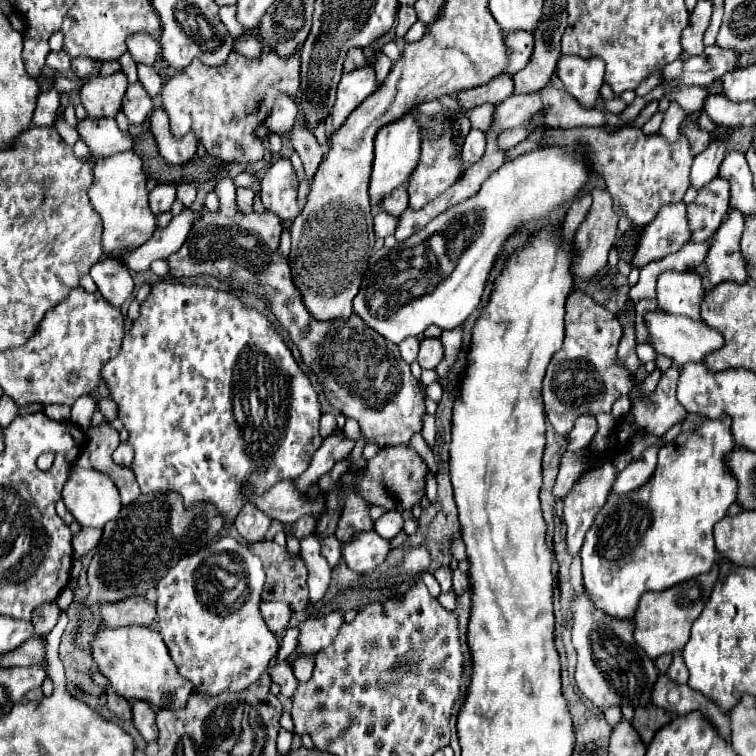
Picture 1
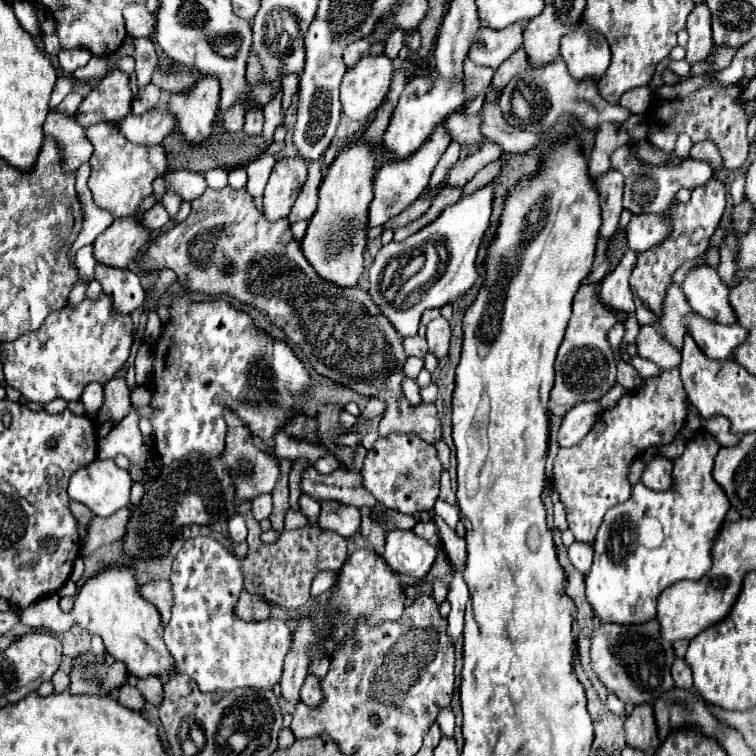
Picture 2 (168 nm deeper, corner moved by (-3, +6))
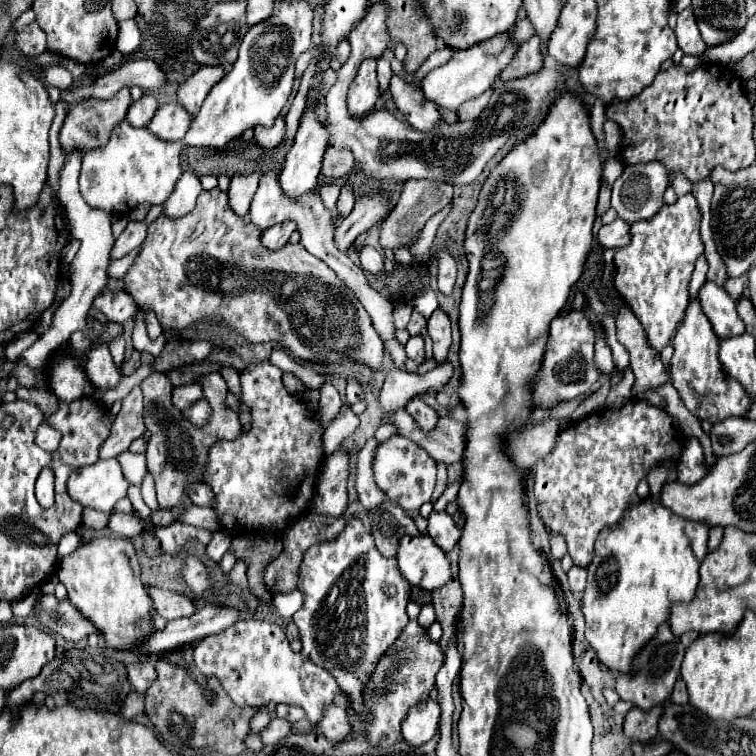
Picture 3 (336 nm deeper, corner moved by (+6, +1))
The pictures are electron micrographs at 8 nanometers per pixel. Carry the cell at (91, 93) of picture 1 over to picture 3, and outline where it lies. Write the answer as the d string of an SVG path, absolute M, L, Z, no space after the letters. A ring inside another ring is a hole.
M121 89L113 99L109 101L97 101L97 99L89 99L89 101L81 101L79 105L71 107L67 111L65 123L61 127L61 149L63 151L71 151L71 149L81 149L81 153L87 153L91 149L99 149L103 145L107 145L109 137L111 137L111 129L125 119L125 113L131 105L131 93L129 89Z

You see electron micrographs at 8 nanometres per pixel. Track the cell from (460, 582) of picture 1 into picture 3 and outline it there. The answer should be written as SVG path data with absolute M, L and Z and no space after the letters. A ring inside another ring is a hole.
M433 511L429 515L429 527L427 527L427 531L433 537L433 541L445 553L449 553L455 547L455 543L459 541L459 537L461 537L461 531L457 529L453 517L449 513L445 513L445 511Z

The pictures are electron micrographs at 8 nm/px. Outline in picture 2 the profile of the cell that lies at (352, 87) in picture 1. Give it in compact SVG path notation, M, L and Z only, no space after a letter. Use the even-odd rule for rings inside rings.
M384 54L360 58L340 84L342 112L350 120L366 120L384 100L394 66Z

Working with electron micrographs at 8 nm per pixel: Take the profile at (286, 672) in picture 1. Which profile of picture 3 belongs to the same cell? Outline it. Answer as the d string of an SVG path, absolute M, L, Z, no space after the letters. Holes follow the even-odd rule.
M345 703L341 705L331 705L325 711L323 721L317 725L317 731L323 733L329 741L345 741L351 735L351 723L349 723L349 715L345 709Z

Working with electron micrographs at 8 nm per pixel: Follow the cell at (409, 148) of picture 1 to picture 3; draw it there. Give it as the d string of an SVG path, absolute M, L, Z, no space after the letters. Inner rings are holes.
M505 33L495 35L495 37L491 37L479 45L473 45L465 51L453 53L453 57L445 65L441 65L441 67L437 67L425 75L421 89L423 89L425 97L429 101L433 101L435 105L457 111L459 105L465 103L467 99L477 97L483 91L491 89L495 79L509 65L509 61L515 57L515 53L517 53L517 43L509 35L505 35Z

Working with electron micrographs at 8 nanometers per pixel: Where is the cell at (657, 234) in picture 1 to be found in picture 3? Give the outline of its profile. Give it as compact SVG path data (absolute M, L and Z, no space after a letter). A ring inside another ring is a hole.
M615 219L613 223L603 225L599 229L597 241L599 241L599 245L611 247L611 249L623 247L623 245L629 243L629 225L623 219Z

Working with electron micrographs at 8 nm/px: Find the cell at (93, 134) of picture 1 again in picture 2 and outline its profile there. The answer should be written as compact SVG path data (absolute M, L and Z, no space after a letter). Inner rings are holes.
M154 108L142 116L128 114L128 116L124 116L124 120L118 120L114 126L130 142L154 146L154 144L160 144L162 138L176 128L176 120L172 116L168 116L166 110Z

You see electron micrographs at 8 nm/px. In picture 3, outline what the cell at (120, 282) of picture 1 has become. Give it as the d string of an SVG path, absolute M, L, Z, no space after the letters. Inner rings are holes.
M105 291L95 299L93 307L105 313L109 321L119 325L123 325L127 319L133 319L137 311L135 301L125 291Z

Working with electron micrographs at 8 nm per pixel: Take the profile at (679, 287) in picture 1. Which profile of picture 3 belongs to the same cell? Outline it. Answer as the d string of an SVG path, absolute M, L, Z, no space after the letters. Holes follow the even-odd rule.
M707 281L699 291L699 301L719 339L729 339L745 333L745 325L737 315L737 303L723 287Z

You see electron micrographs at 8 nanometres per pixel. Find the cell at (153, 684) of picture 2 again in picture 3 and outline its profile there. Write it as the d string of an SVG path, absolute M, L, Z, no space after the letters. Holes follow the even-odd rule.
M149 659L145 661L133 661L127 665L127 673L129 673L129 683L135 691L143 693L151 687L151 683L155 681L157 673L155 673L155 667Z

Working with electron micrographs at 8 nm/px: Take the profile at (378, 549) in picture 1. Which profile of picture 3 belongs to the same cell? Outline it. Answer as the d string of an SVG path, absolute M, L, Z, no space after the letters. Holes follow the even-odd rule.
M405 535L399 543L397 563L403 577L425 591L439 589L451 577L451 561L447 559L447 553L443 553L429 535Z

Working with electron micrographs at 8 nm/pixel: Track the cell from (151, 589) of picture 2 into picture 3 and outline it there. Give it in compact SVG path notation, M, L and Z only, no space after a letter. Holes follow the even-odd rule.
M151 587L149 595L155 603L157 613L165 619L179 619L179 617L191 617L191 613L195 613L195 603L181 593L173 593L167 589L159 589L159 587Z

